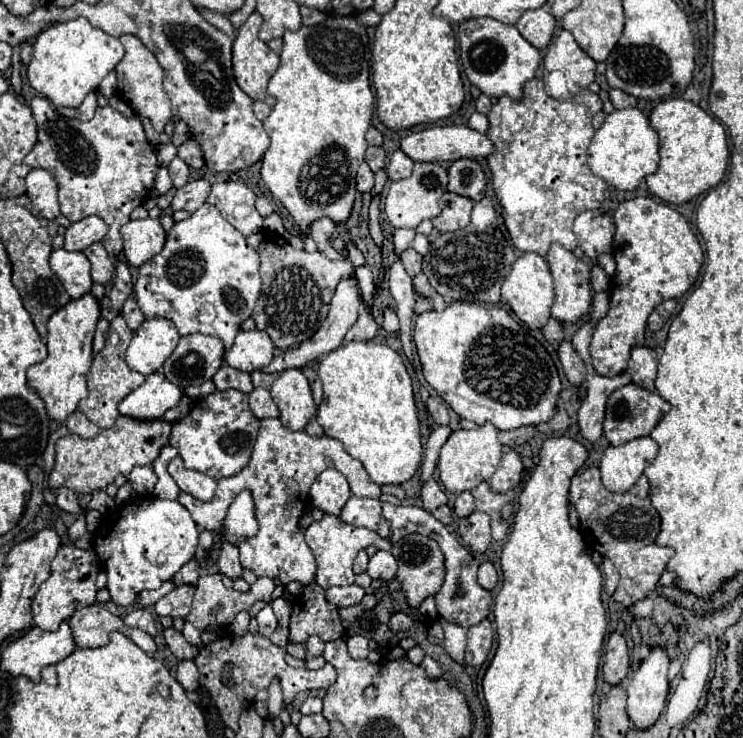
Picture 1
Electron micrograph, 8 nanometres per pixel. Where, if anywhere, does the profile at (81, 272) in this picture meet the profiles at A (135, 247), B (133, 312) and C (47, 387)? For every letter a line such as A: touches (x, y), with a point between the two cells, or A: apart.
A: apart
B: apart
C: touches (81, 295)

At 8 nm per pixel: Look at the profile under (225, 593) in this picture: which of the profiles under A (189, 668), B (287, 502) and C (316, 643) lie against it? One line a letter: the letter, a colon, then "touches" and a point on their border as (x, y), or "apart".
A: apart
B: touches (265, 576)
C: apart

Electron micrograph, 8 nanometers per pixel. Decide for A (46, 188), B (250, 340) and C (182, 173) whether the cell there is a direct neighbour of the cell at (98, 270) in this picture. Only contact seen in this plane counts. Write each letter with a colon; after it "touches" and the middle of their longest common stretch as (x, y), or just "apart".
A: apart
B: apart
C: apart

